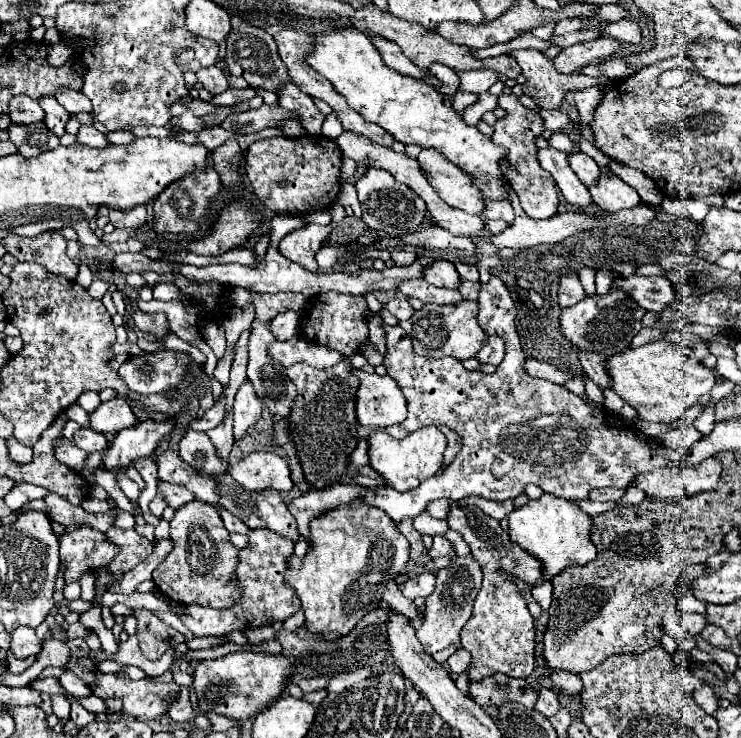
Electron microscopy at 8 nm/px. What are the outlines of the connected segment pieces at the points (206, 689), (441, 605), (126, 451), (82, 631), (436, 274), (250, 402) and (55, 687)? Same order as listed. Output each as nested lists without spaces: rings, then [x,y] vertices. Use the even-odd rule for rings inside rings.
[[[234,652],[216,660],[202,660],[194,672],[194,692],[198,696],[198,708],[202,712],[216,712],[232,720],[250,720],[268,702],[284,694],[284,680],[292,676],[292,658],[282,654],[254,654],[254,652]]]
[[[454,556],[450,568],[442,568],[436,572],[436,590],[426,598],[424,622],[416,630],[416,636],[426,654],[434,656],[436,652],[440,652],[448,646],[460,648],[460,632],[462,632],[464,624],[468,622],[468,618],[472,616],[474,598],[480,590],[480,584],[482,584],[480,564],[472,556],[466,556],[466,558]]]
[[[142,420],[130,428],[120,430],[108,450],[104,452],[104,460],[100,468],[108,472],[126,470],[134,466],[134,460],[148,458],[158,442],[168,436],[174,430],[174,420],[166,422],[154,422],[154,420]]]
[[[76,622],[76,624],[62,624],[62,628],[66,630],[66,636],[68,636],[68,640],[72,640],[72,638],[86,638],[86,636],[90,636],[92,634],[92,630],[90,628],[86,628],[86,626],[82,626],[80,622]]]
[[[448,260],[434,262],[432,268],[428,268],[428,272],[424,272],[424,280],[434,286],[442,286],[442,288],[450,288],[450,290],[460,288],[460,274],[456,272],[454,264]]]
[[[246,380],[236,392],[234,400],[234,440],[238,442],[240,438],[244,438],[246,432],[260,420],[260,416],[262,416],[260,400],[256,398],[250,380]]]
[[[36,678],[36,680],[32,680],[28,686],[34,688],[34,690],[38,690],[38,692],[42,692],[42,694],[62,694],[62,696],[68,694],[68,692],[60,686],[60,682],[58,682],[56,678]]]

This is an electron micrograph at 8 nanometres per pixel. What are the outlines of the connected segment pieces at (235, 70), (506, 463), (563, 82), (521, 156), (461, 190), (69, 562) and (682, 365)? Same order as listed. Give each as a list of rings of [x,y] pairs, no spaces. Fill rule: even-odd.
[[[234,22],[232,30],[226,38],[226,64],[228,64],[232,76],[244,78],[248,82],[248,86],[254,90],[278,92],[280,84],[290,82],[288,70],[284,66],[284,62],[280,60],[278,46],[276,46],[274,38],[268,32],[264,32],[262,28],[254,28],[244,22],[238,22],[238,24]]]
[[[492,276],[492,280],[488,284],[482,284],[478,302],[480,302],[478,324],[487,335],[496,334],[506,344],[506,358],[498,366],[498,372],[490,374],[490,376],[482,374],[478,370],[468,372],[462,368],[462,364],[458,360],[452,360],[452,358],[434,360],[434,358],[418,356],[412,350],[412,342],[408,340],[408,334],[400,326],[384,326],[386,338],[388,338],[388,352],[386,352],[384,364],[386,364],[388,376],[392,376],[396,380],[396,384],[400,386],[402,394],[406,396],[406,402],[408,402],[408,418],[398,426],[386,428],[386,432],[390,436],[400,438],[400,434],[410,434],[419,428],[430,426],[430,424],[434,424],[434,426],[444,424],[462,438],[462,450],[458,452],[456,460],[452,464],[448,464],[440,474],[422,480],[422,484],[418,488],[408,490],[408,492],[396,492],[394,488],[388,488],[388,486],[366,488],[366,486],[358,486],[358,484],[336,484],[332,488],[324,488],[324,492],[310,490],[304,496],[294,498],[290,504],[290,512],[298,520],[300,534],[304,534],[304,536],[310,534],[310,520],[314,520],[338,506],[348,506],[354,500],[360,500],[368,506],[376,506],[376,508],[384,510],[388,514],[388,518],[392,518],[394,522],[400,522],[402,518],[408,518],[408,516],[414,518],[414,516],[422,514],[426,510],[428,502],[432,502],[436,498],[446,498],[452,502],[458,502],[468,496],[482,496],[482,498],[490,498],[490,500],[508,500],[508,498],[516,498],[518,494],[522,494],[526,484],[536,484],[548,494],[554,494],[554,496],[566,498],[566,500],[576,500],[576,498],[586,498],[592,488],[606,488],[606,486],[628,488],[628,484],[632,484],[632,480],[638,474],[644,474],[644,472],[650,472],[656,468],[664,468],[668,462],[674,462],[674,464],[682,462],[686,452],[666,448],[666,446],[658,444],[654,438],[640,432],[638,428],[620,424],[620,420],[614,418],[612,414],[606,414],[600,408],[592,408],[592,406],[584,404],[568,388],[552,384],[548,380],[530,378],[524,372],[524,352],[522,352],[520,336],[518,336],[516,324],[514,324],[516,306],[500,278]]]
[[[514,50],[510,52],[510,56],[518,62],[518,66],[522,68],[522,76],[526,78],[526,82],[522,84],[522,92],[546,110],[558,110],[564,94],[570,90],[594,85],[604,89],[611,82],[608,80],[598,84],[593,77],[583,74],[562,76],[552,68],[552,60],[538,50]]]
[[[500,94],[498,96],[498,106],[506,110],[506,118],[496,120],[496,124],[494,124],[496,132],[494,132],[492,140],[496,144],[508,148],[506,164],[502,166],[504,174],[506,174],[506,180],[510,182],[510,188],[518,194],[518,198],[522,202],[522,208],[530,218],[534,218],[534,220],[552,218],[558,210],[556,184],[554,184],[552,176],[548,176],[548,172],[544,172],[540,168],[540,164],[536,160],[536,144],[534,144],[534,138],[544,132],[542,118],[534,110],[522,106],[516,94]]]
[[[426,148],[418,154],[416,160],[430,186],[446,204],[476,216],[484,210],[484,198],[480,196],[480,192],[476,192],[476,188],[472,188],[468,174],[452,168],[452,164],[448,164],[448,160],[440,156],[440,152],[432,152],[432,148]]]
[[[74,528],[60,538],[60,560],[66,562],[66,584],[80,580],[88,570],[106,566],[112,562],[112,556],[116,556],[114,544],[108,544],[108,538],[94,528]]]
[[[648,342],[644,346],[630,348],[608,358],[606,368],[612,376],[612,388],[622,396],[622,400],[636,408],[642,420],[648,422],[676,422],[714,386],[712,372],[696,360],[694,352],[674,342]]]

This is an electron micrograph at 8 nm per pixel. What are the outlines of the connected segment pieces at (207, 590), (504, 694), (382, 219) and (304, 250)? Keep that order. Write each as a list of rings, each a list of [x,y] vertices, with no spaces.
[[[192,500],[178,508],[170,522],[170,538],[174,550],[166,556],[164,564],[152,572],[152,580],[162,594],[178,604],[202,604],[212,608],[226,608],[238,602],[240,588],[230,582],[236,568],[238,548],[232,546],[224,524],[220,524],[216,506]]]
[[[500,672],[480,678],[478,682],[470,682],[466,694],[484,708],[486,706],[498,708],[502,706],[502,702],[516,702],[516,704],[524,704],[526,708],[532,708],[538,698],[538,692],[532,692],[528,680],[510,678]]]
[[[370,168],[364,178],[356,182],[358,200],[362,202],[362,220],[378,232],[384,232],[386,236],[406,236],[412,230],[416,230],[426,216],[426,202],[410,190],[406,184],[400,184],[392,178],[390,172]]]
[[[308,224],[306,228],[290,232],[286,238],[280,242],[280,254],[284,254],[288,260],[300,264],[302,268],[310,272],[318,273],[318,264],[314,260],[314,254],[322,246],[324,238],[332,232],[330,226],[322,224]]]

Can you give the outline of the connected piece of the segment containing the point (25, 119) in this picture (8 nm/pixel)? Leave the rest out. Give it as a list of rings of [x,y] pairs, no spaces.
[[[16,96],[10,104],[10,118],[14,124],[36,124],[42,122],[46,112],[40,108],[36,100],[28,100],[28,96]]]

